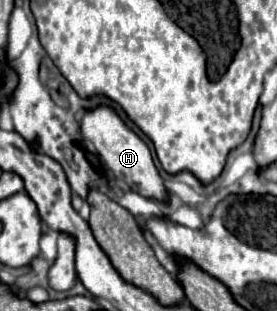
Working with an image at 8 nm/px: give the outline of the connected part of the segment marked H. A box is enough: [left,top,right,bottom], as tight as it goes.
[81,107,169,203]

